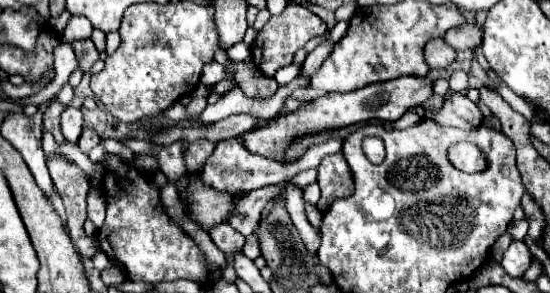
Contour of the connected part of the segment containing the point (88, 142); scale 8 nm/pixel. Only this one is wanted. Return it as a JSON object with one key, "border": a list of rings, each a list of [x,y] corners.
{"border":[[[85,128],[77,144],[79,144],[79,148],[81,148],[81,152],[85,152],[85,154],[89,154],[89,150],[91,150],[93,146],[97,146],[97,144],[99,144],[99,140],[101,140],[101,138],[97,136],[97,132],[95,132],[95,130],[89,130],[89,128]]]}

